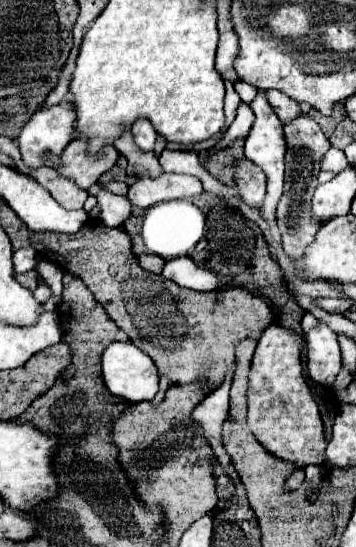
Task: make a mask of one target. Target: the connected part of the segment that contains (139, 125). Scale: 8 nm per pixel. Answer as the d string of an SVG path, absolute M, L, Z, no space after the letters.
M138 118L132 124L132 134L134 134L134 142L142 148L142 150L154 150L154 142L156 142L156 130L154 126L146 120L146 118Z

